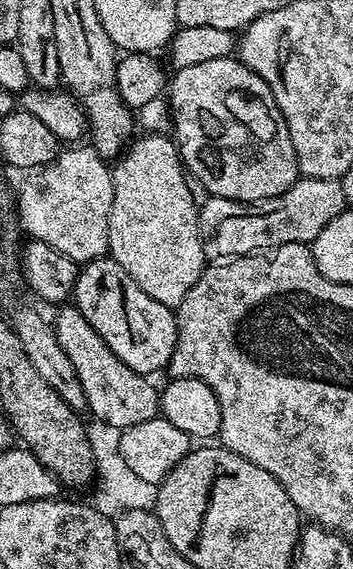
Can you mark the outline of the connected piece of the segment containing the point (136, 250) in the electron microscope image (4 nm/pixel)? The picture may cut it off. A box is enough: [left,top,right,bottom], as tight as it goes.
[109,132,207,308]

